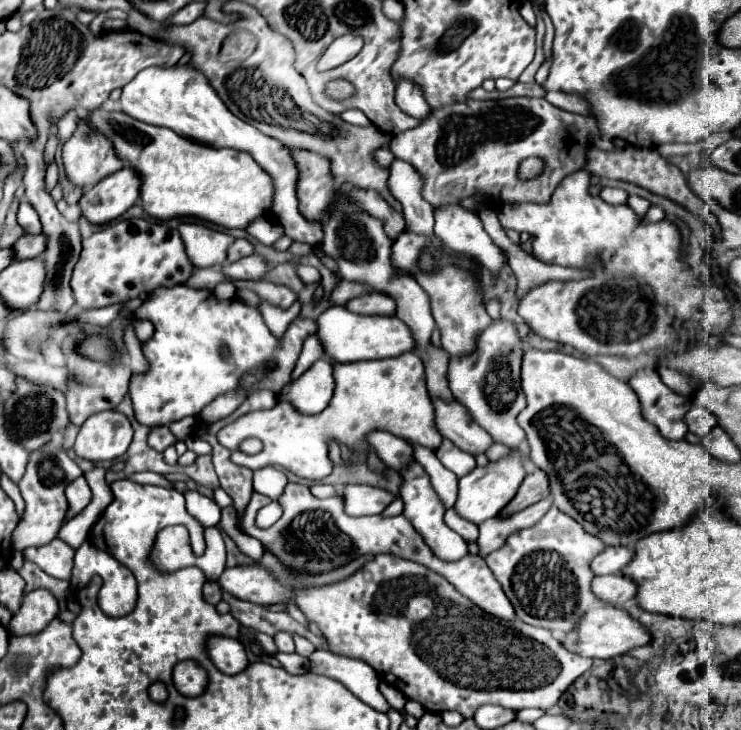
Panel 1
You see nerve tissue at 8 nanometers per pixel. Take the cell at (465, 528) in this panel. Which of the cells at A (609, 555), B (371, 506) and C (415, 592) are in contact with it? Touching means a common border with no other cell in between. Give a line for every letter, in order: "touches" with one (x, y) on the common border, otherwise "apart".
A: apart
B: apart
C: apart

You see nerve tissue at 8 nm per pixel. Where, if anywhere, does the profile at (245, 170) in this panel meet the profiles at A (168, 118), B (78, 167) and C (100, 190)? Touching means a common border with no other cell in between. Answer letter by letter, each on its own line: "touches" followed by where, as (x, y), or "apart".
A: touches (208, 145)
B: touches (106, 139)
C: touches (139, 180)

